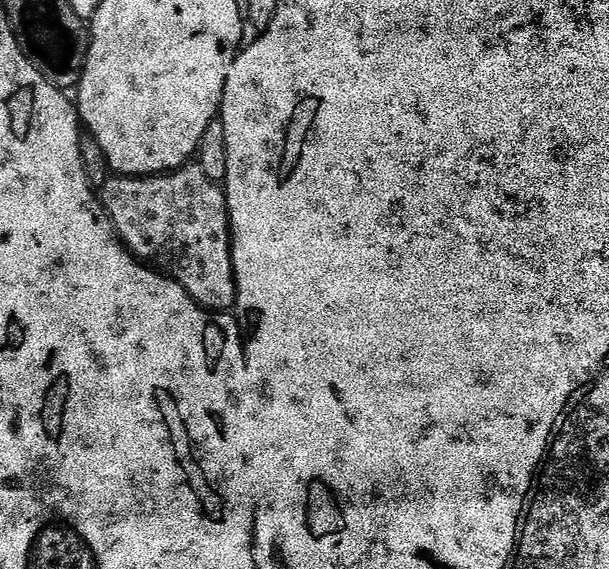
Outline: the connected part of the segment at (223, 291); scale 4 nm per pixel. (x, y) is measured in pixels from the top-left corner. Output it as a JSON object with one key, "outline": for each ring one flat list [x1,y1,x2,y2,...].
{"outline":[[197,162,175,168,159,176,109,175,104,185,99,185,98,195,108,217,120,236,124,247,137,260,155,265,165,276,171,276,212,312,228,312,236,306,236,275,232,265,232,227,228,217,228,200,224,189,208,177,208,172]]}

